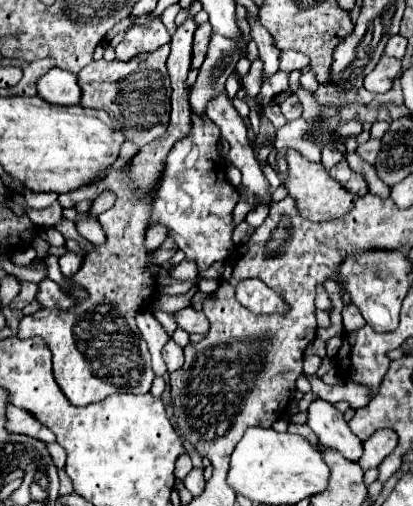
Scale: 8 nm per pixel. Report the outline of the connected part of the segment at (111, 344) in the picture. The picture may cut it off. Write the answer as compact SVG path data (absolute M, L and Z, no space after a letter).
M194 17L186 19L172 35L172 51L168 57L168 75L172 79L172 115L170 127L164 137L148 143L130 161L126 171L114 169L106 175L102 183L80 187L58 196L63 208L73 208L83 200L96 199L102 191L114 191L116 203L112 209L98 217L104 227L106 243L96 245L86 253L82 269L70 277L70 283L82 287L88 297L76 299L74 307L62 309L40 309L20 321L18 339L42 337L46 339L54 355L54 377L64 395L72 405L90 405L106 399L112 393L148 393L154 381L154 371L150 363L150 353L146 341L136 327L136 313L148 309L156 297L156 279L148 273L150 249L144 245L146 231L150 227L150 199L158 179L162 179L162 167L166 165L166 155L170 147L190 135L190 105L188 105L188 71L192 61L192 39L196 31Z

